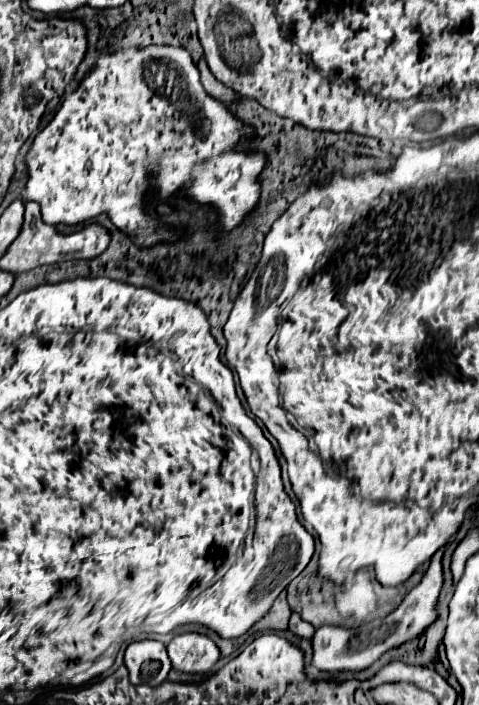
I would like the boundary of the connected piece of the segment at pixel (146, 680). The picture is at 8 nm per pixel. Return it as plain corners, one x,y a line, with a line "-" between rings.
138,641
128,645
124,665
130,671
132,685
158,687
170,673
170,659
160,641

